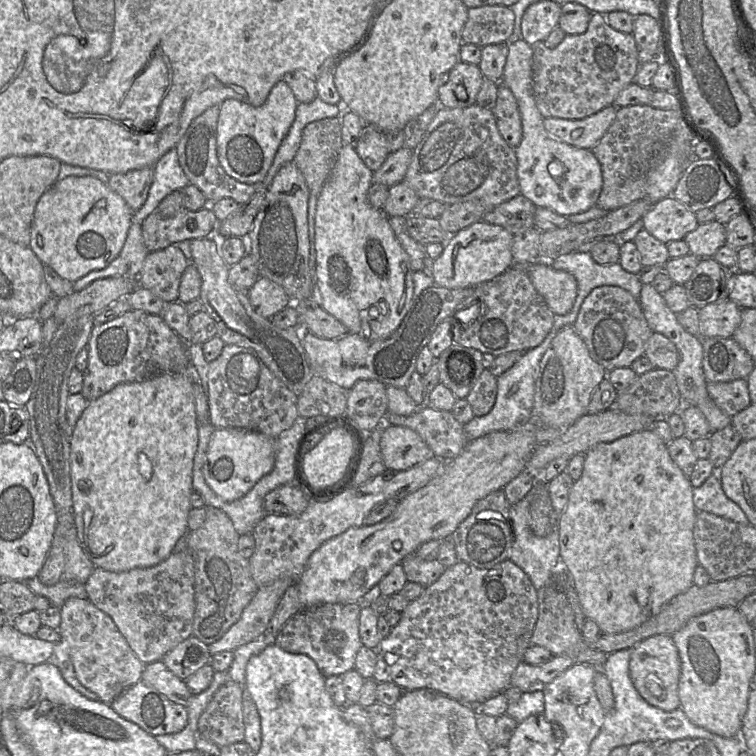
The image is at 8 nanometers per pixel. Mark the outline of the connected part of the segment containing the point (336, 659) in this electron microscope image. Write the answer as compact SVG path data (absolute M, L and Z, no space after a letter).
M354 602L325 603L302 608L283 625L274 643L289 653L309 656L325 678L343 675L354 669L357 653L362 646L359 635L361 607L362 602Z

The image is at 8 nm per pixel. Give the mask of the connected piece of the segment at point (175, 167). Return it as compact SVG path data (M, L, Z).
M176 148L166 152L153 166L153 181L144 204L133 214L132 224L141 224L172 191L189 184L178 160Z

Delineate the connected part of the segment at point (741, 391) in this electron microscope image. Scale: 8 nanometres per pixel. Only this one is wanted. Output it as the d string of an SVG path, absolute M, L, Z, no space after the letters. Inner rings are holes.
M746 379L730 382L708 382L707 392L713 402L729 417L733 417L751 404Z

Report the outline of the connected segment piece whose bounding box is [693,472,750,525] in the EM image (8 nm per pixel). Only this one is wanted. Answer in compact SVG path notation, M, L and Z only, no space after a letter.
M717 472L700 487L693 488L693 503L697 512L704 511L742 525L750 525L741 508L725 495Z

